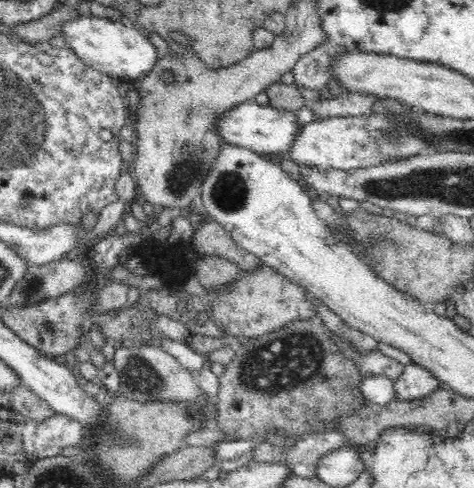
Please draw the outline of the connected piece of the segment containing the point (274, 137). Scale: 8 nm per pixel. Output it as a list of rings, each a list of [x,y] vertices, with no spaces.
[[[251,101],[221,112],[216,119],[216,126],[218,135],[231,145],[247,148],[258,154],[279,154],[290,151],[296,131],[302,126],[296,122],[295,115],[295,111],[279,110]]]

